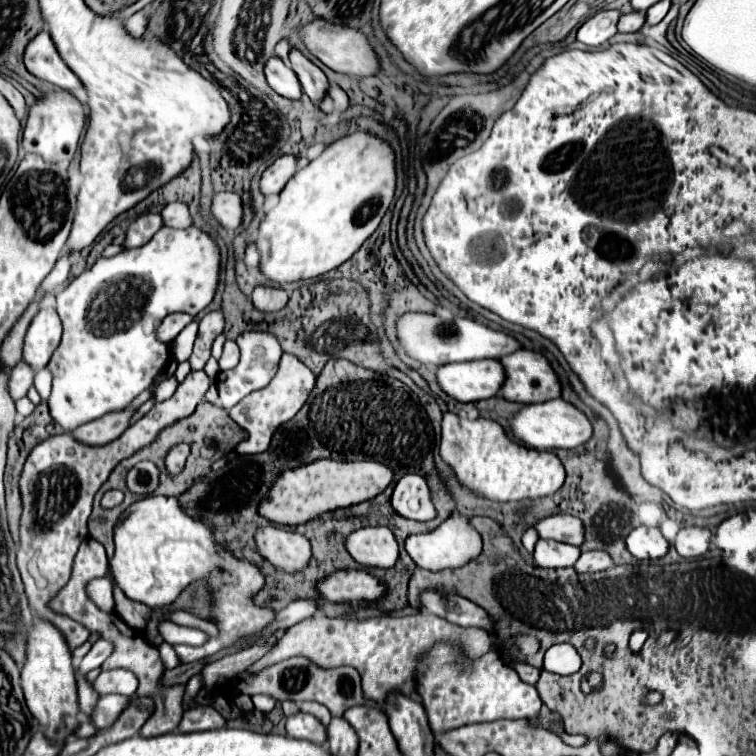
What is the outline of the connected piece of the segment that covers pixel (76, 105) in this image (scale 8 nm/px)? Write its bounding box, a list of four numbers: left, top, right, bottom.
[21,90,85,164]

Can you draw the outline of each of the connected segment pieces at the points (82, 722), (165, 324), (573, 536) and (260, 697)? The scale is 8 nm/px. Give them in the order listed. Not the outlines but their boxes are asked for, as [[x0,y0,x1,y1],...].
[[74,716,99,738],[159,312,193,342],[533,514,583,544],[251,694,275,714]]

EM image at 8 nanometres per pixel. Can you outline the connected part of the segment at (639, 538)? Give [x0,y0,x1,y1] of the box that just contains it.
[625,526,669,560]

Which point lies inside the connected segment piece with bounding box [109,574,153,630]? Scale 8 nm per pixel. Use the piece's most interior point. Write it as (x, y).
(137, 615)

